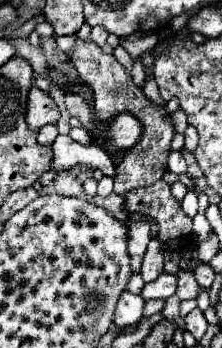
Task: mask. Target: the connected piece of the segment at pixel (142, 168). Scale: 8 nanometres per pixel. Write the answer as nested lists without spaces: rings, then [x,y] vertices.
[[[77,39],[77,45],[71,53],[71,63],[77,69],[79,77],[93,89],[95,93],[95,117],[101,123],[107,123],[109,117],[115,117],[119,113],[131,113],[141,123],[141,139],[131,149],[121,153],[117,163],[117,177],[115,177],[115,193],[125,195],[131,189],[147,187],[159,181],[167,171],[167,157],[169,157],[169,145],[175,135],[171,115],[165,111],[165,107],[157,107],[153,101],[149,101],[141,89],[133,83],[131,73],[123,69],[123,65],[113,57],[111,51],[95,45],[93,41],[81,41]]]

